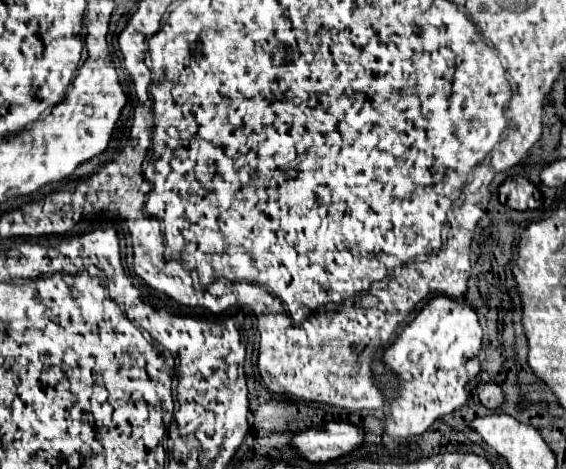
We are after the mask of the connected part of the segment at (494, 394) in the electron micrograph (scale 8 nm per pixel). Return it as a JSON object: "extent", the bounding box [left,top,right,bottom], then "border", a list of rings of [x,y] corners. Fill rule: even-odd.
{"extent":[478,382,506,410],"border":[[[492,382],[478,386],[478,398],[488,410],[502,410],[504,400],[506,400],[502,388],[498,384],[492,384]]]}

